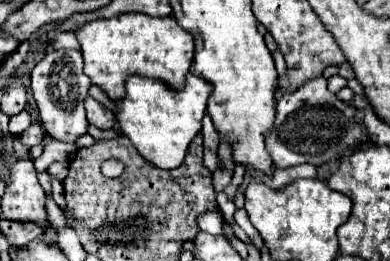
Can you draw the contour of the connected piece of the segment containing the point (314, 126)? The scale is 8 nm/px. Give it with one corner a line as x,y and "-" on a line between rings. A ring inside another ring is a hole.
322,75
312,81
306,81
294,93
284,93
282,99
278,101
276,123
268,137
268,151
274,159
274,165
278,169
294,167
300,163
322,165
334,159
346,147
366,143
368,141
366,127
358,125
354,115
356,115
354,107
338,101
336,95
326,89
326,79

